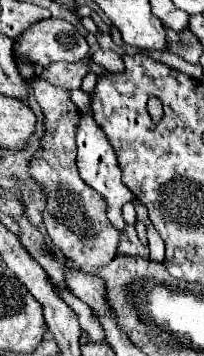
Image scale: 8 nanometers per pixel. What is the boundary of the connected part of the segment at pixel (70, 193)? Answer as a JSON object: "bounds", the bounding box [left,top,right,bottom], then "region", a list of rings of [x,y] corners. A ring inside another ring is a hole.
{"bounds":[30,78,120,272],"region":[[[34,78],[30,84],[44,112],[44,136],[40,140],[40,150],[30,162],[30,176],[42,186],[46,196],[46,208],[42,212],[44,228],[52,244],[64,254],[64,260],[72,268],[96,272],[116,256],[120,232],[106,216],[106,202],[80,178],[76,170],[74,136],[80,122],[80,110],[70,100],[70,92],[62,90],[62,86],[54,86],[44,78]]]}

